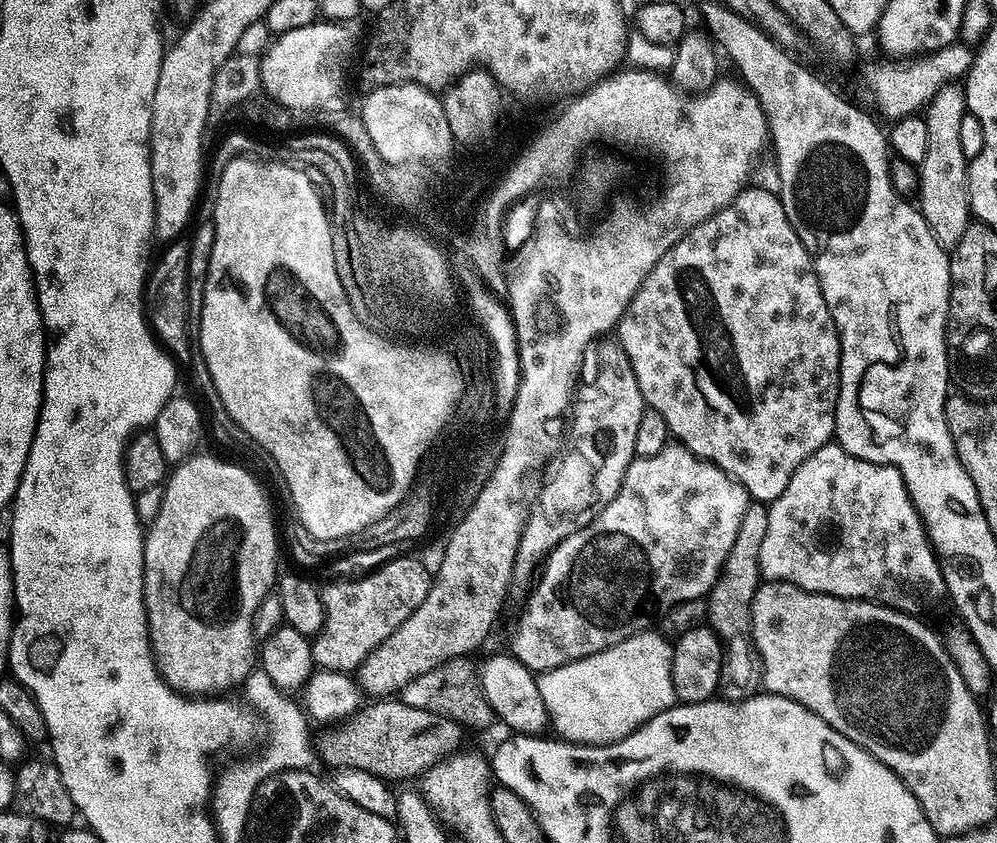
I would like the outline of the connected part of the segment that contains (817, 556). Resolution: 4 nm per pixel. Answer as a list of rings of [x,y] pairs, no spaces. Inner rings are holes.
[[[839,442],[823,444],[817,452],[810,454],[802,466],[790,478],[786,490],[777,500],[771,501],[768,509],[770,526],[766,529],[766,538],[762,542],[762,554],[760,555],[760,575],[765,581],[784,580],[787,584],[793,584],[804,588],[808,592],[825,592],[831,596],[845,596],[848,600],[871,600],[873,602],[895,602],[900,606],[908,606],[912,596],[904,588],[913,588],[916,592],[924,592],[928,600],[936,600],[945,595],[944,576],[940,573],[940,562],[936,559],[936,553],[932,551],[928,543],[928,533],[924,531],[924,523],[920,515],[916,513],[916,507],[912,505],[910,494],[904,485],[902,474],[894,466],[889,464],[875,464],[866,462],[862,458],[852,456]]]

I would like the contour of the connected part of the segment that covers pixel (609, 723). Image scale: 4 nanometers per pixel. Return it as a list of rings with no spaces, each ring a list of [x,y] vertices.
[[[645,630],[598,654],[539,673],[535,681],[553,729],[556,728],[563,739],[574,741],[578,746],[600,747],[624,740],[650,718],[673,707],[677,699],[672,676],[672,645],[663,633]]]

